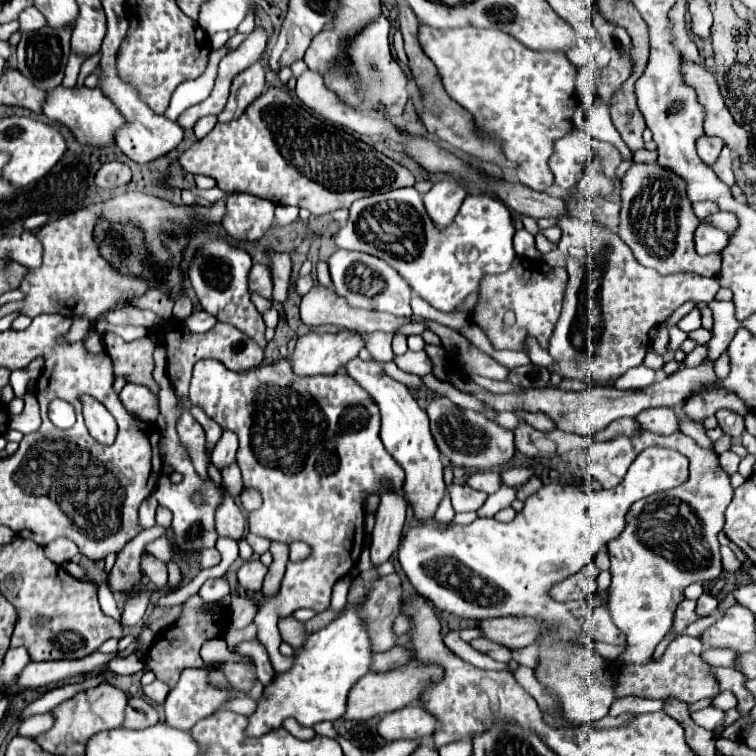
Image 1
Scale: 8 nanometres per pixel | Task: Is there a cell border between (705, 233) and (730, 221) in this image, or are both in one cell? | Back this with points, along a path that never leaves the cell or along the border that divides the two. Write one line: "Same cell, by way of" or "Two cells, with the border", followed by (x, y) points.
Two cells, with the border (705, 220), (713, 223), (714, 226), (717, 226), (719, 229), (725, 230), (728, 234), (731, 235)

